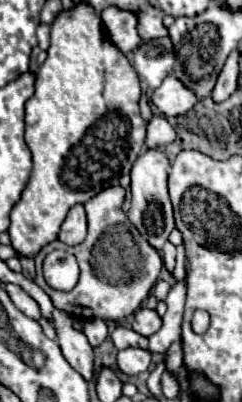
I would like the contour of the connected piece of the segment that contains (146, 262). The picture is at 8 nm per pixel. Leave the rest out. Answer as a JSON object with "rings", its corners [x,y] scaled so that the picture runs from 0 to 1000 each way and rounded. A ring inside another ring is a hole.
{"rings":[[[496,460],[471,470],[430,470],[421,480],[405,480],[405,490],[380,490],[347,510],[364,535],[364,590],[347,604],[314,614],[281,614],[248,600],[215,600],[140,639],[149,649],[140,704],[174,714],[174,724],[215,744],[231,769],[273,774],[306,794],[496,799],[504,789],[545,784],[595,754],[595,744],[612,744],[620,719],[661,684],[669,644],[653,624],[537,555],[537,545],[504,525],[504,505],[512,505],[512,470]],[[248,614],[289,624],[331,659],[331,699],[281,729],[198,719],[165,669],[182,634]]]}

